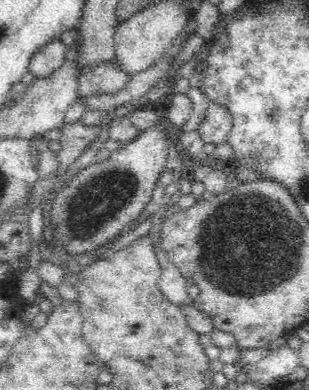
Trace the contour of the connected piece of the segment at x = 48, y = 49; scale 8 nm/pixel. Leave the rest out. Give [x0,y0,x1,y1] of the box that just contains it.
[29,39,68,79]

